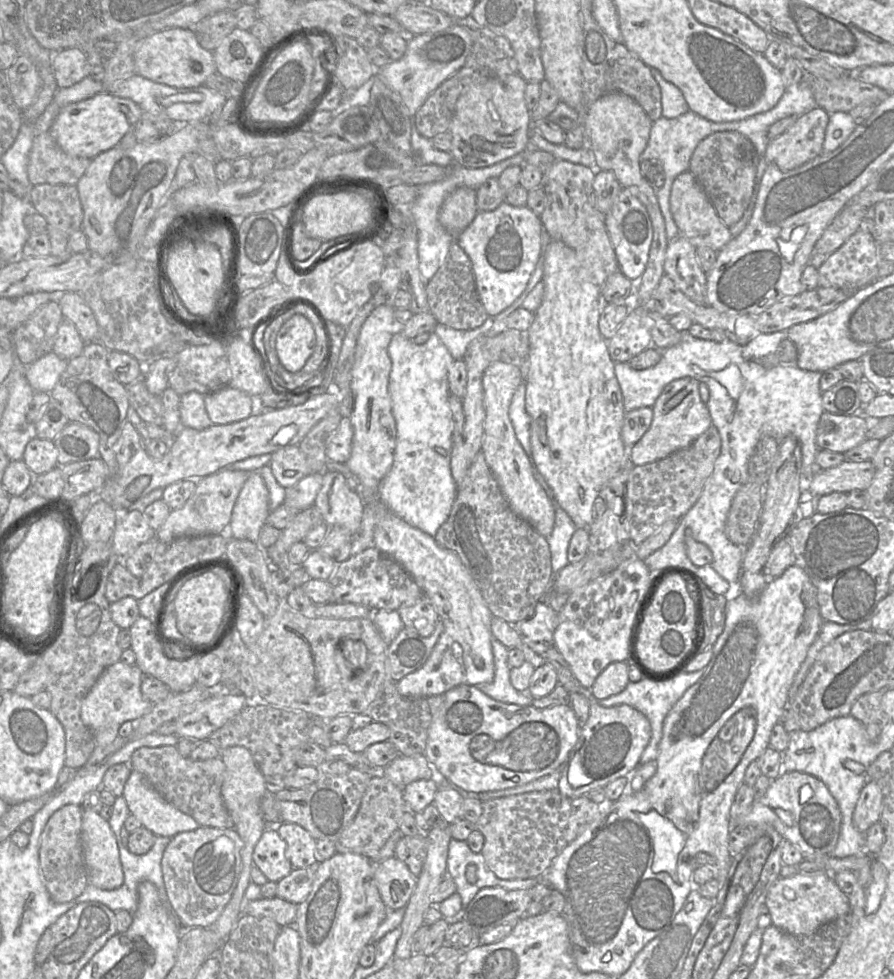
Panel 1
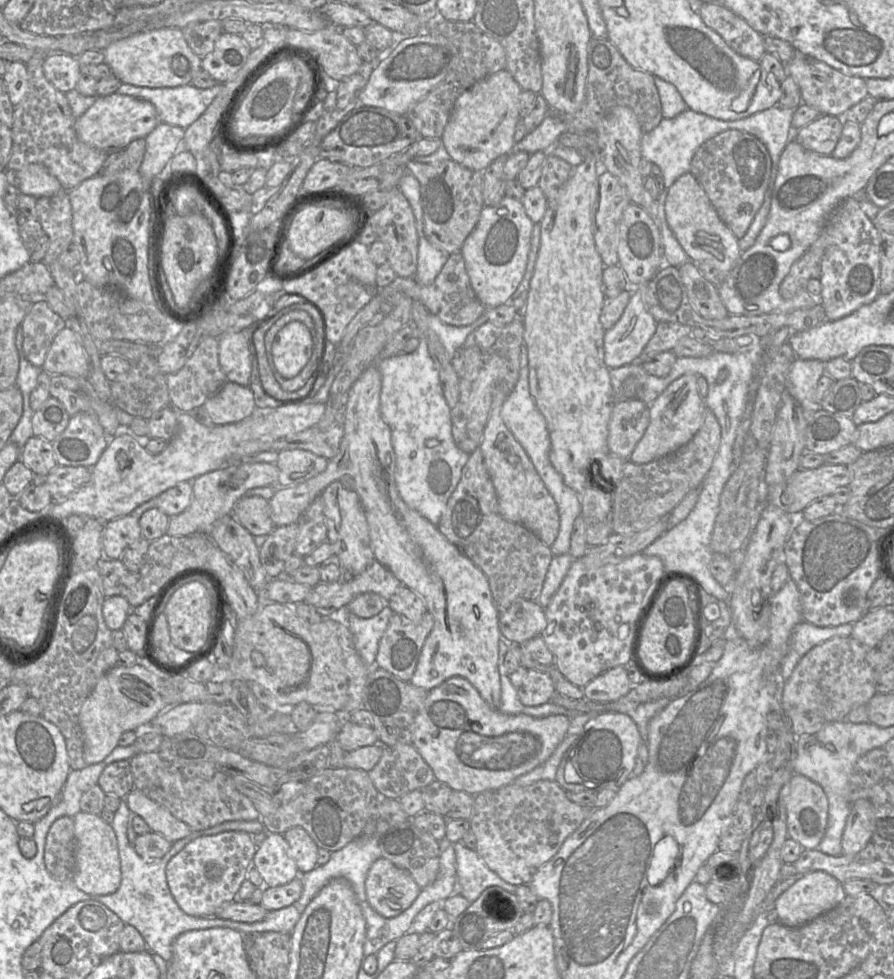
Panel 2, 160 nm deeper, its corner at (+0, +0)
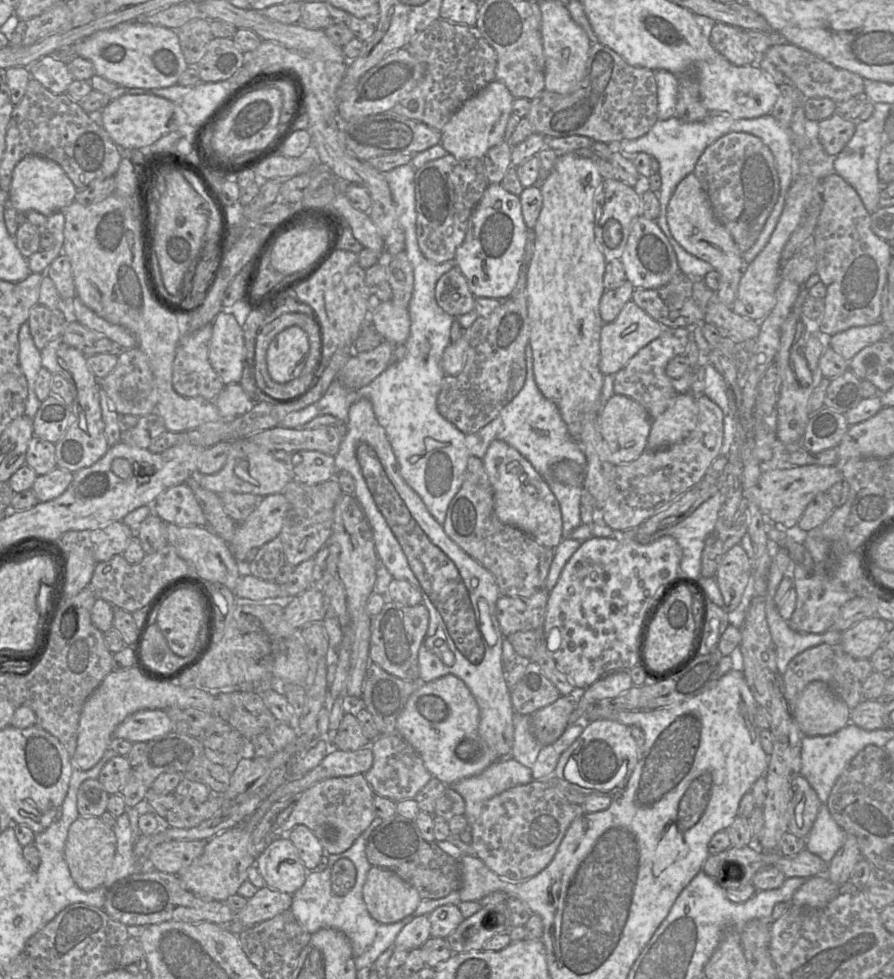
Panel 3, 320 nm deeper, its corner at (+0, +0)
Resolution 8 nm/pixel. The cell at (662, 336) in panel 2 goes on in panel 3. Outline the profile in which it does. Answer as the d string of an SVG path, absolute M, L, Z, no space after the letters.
M685 327L664 328L658 338L641 348L629 362L614 375L615 394L628 396L642 405L652 419L661 415L678 394L672 385L672 378L666 374L668 362L678 355L685 355L690 330Z

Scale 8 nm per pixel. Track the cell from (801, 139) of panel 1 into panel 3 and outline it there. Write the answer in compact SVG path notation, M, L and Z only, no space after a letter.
M835 113L817 123L818 139L828 155L837 156L851 140L856 121L845 120Z

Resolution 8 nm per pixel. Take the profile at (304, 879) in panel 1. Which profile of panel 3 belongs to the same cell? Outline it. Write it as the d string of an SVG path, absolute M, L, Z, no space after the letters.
M265 885L248 898L246 905L235 913L234 919L244 927L251 927L290 910L292 895Z

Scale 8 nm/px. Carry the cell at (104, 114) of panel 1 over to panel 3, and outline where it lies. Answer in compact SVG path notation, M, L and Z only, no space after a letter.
M125 94L111 100L102 109L101 126L111 139L123 149L140 149L152 145L162 136L178 131L175 105L168 99L149 94Z

